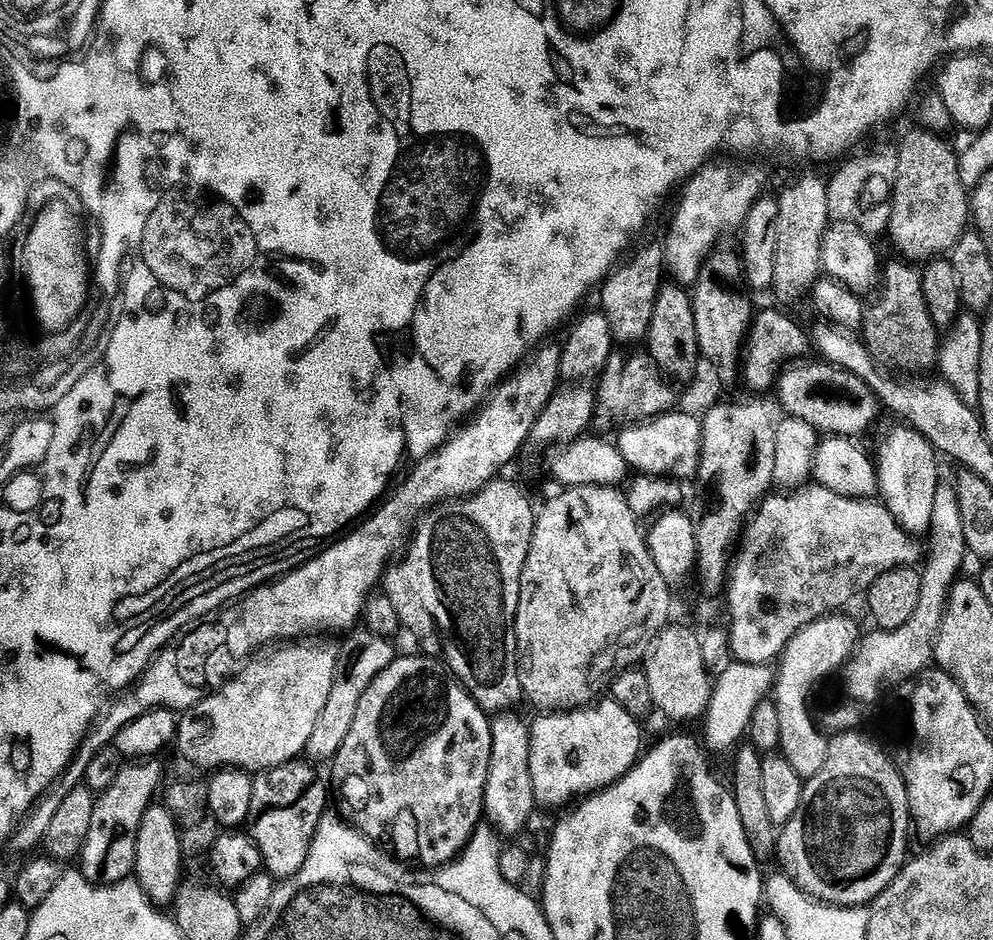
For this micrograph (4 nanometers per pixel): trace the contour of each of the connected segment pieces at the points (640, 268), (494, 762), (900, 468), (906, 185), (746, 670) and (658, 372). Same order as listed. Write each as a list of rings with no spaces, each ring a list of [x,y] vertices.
[[[663,247],[644,248],[633,260],[625,264],[617,263],[609,271],[603,281],[600,292],[600,304],[604,317],[610,322],[612,335],[617,341],[640,340],[643,341],[648,334],[648,327],[652,321],[654,302],[659,290],[662,277],[660,270],[665,267]]]
[[[500,710],[491,717],[492,745],[490,746],[490,766],[488,767],[488,777],[484,787],[484,811],[487,823],[495,828],[501,837],[512,836],[515,832],[520,832],[528,824],[528,819],[532,816],[532,811],[538,807],[534,782],[530,778],[530,746],[532,745],[532,734],[529,721],[523,720],[516,713],[516,710]]]
[[[899,426],[874,452],[876,482],[882,503],[900,527],[909,534],[928,530],[934,514],[935,492],[942,486],[940,468],[936,465],[938,453],[930,441],[911,426]]]
[[[925,128],[910,131],[899,143],[897,174],[893,179],[894,194],[890,212],[890,234],[895,244],[904,252],[903,257],[912,262],[927,262],[934,257],[951,253],[958,238],[967,231],[971,203],[969,191],[960,180],[959,155],[935,131]]]
[[[732,662],[724,674],[715,677],[712,701],[708,703],[706,711],[708,721],[704,724],[705,737],[703,736],[707,747],[713,753],[714,751],[731,753],[743,741],[740,739],[745,739],[747,730],[752,724],[752,711],[765,695],[764,690],[773,687],[774,676],[773,673],[768,673],[768,670],[763,664]]]
[[[620,350],[613,351],[608,365],[599,373],[598,404],[601,409],[609,408],[612,412],[629,412],[636,418],[653,418],[673,411],[678,404],[678,392],[668,385],[665,375],[647,351],[632,352],[623,356]]]

